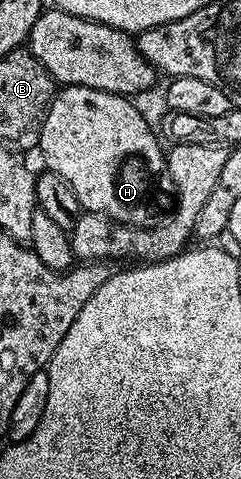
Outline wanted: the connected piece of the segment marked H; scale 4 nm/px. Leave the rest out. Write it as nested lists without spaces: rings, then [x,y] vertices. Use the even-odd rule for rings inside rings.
[[[63,86],[50,100],[45,116],[42,120],[42,132],[38,138],[37,150],[42,151],[42,159],[46,162],[45,166],[64,177],[68,185],[72,185],[72,193],[76,193],[76,201],[80,201],[83,212],[92,215],[107,215],[113,219],[115,224],[127,227],[154,227],[163,218],[164,213],[169,212],[176,202],[176,192],[174,183],[170,179],[170,173],[166,169],[166,151],[158,144],[156,136],[150,132],[150,123],[138,112],[137,102],[131,101],[125,95],[113,95],[104,93],[100,89],[88,89],[87,87],[67,87]]]

